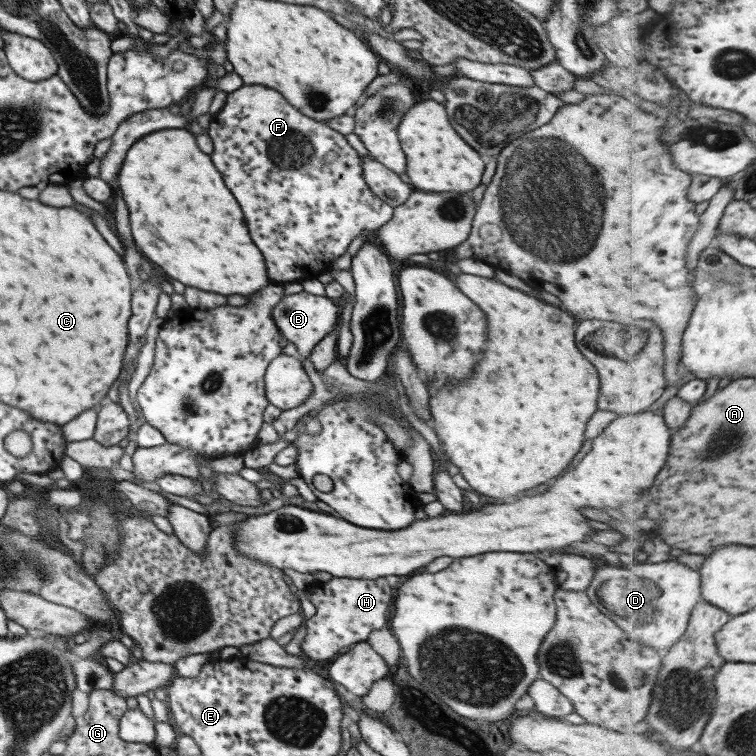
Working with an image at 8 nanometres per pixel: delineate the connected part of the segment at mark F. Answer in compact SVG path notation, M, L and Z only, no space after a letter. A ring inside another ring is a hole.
M253 84L243 85L233 92L226 93L224 105L221 109L211 116L208 124L207 135L211 139L213 151L211 162L215 164L215 168L221 172L225 186L231 190L231 194L235 196L235 200L242 210L244 221L249 228L249 236L253 240L253 244L259 248L259 252L263 254L263 262L267 276L273 283L285 284L286 282L298 282L303 280L316 279L319 274L326 274L330 268L331 262L346 251L349 242L355 238L361 230L367 230L368 236L372 235L376 229L381 228L393 214L393 207L381 202L365 184L362 179L362 170L360 167L360 159L355 150L345 141L343 135L338 134L335 130L331 130L324 122L317 122L315 119L307 118L295 108L291 108L276 90L271 90L266 86Z

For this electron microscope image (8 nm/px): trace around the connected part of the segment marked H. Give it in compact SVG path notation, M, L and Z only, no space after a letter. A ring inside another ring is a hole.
M331 577L321 584L313 581L305 592L316 612L302 622L305 634L299 643L299 650L304 658L317 662L329 660L339 649L365 641L373 630L385 627L385 616L391 602L391 587L386 577L375 580Z

